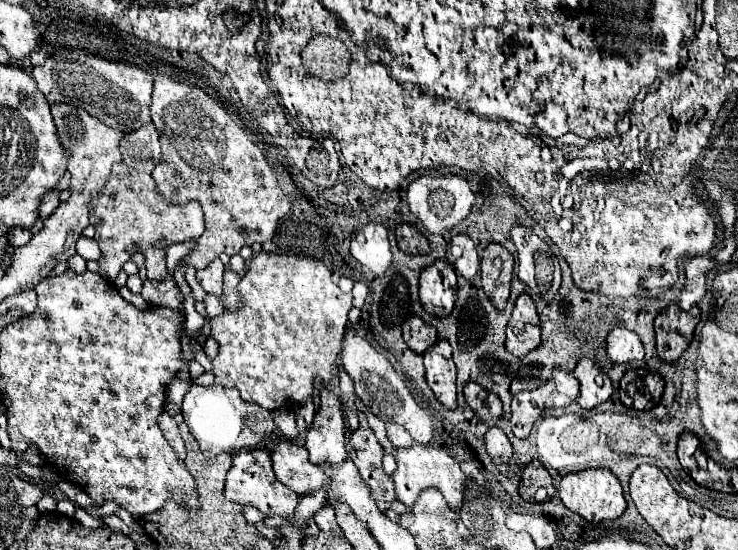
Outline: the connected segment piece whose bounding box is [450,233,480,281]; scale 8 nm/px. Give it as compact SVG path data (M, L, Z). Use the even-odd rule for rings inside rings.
M460 233L460 235L454 235L450 239L450 245L462 247L464 255L460 259L456 259L452 267L456 269L456 273L460 273L464 279L470 281L478 273L478 269L480 269L480 259L478 259L478 253L476 253L476 247L474 247L472 239L468 235Z

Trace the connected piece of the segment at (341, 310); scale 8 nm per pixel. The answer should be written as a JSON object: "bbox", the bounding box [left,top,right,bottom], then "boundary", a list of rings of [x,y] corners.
{"bbox":[210,251,352,411],"boundary":[[[264,251],[252,257],[238,291],[244,307],[236,313],[224,311],[224,315],[210,319],[210,335],[220,345],[220,353],[212,361],[216,383],[236,387],[244,401],[258,403],[268,411],[304,403],[312,395],[314,375],[318,375],[322,381],[330,381],[332,377],[332,365],[340,353],[348,311],[352,307],[352,295],[342,293],[340,287],[332,283],[332,271],[324,263],[312,257],[276,255]]]}

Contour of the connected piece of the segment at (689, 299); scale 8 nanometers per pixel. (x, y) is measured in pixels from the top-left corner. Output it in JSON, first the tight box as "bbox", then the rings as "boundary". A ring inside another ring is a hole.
{"bbox":[680,255,714,311],"boundary":[[[698,255],[690,257],[684,263],[684,275],[686,275],[686,285],[680,293],[680,309],[690,311],[706,293],[706,273],[708,269],[714,267],[714,259],[708,255]]]}

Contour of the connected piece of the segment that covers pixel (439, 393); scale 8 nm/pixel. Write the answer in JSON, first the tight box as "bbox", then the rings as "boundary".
{"bbox":[424,339,456,409],"boundary":[[[440,339],[430,351],[424,355],[426,367],[426,383],[436,395],[436,399],[446,409],[456,409],[456,367],[452,361],[450,343]]]}

